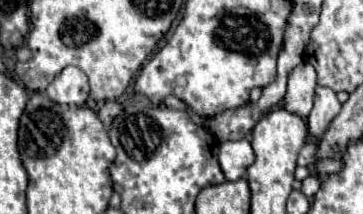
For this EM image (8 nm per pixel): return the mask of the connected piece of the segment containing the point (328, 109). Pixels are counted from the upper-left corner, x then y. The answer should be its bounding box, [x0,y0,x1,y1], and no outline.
[307,86,341,138]

